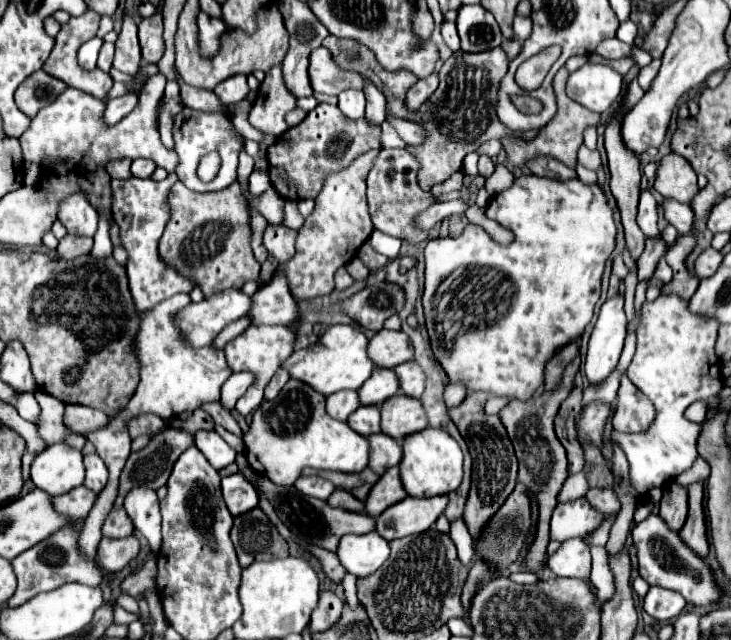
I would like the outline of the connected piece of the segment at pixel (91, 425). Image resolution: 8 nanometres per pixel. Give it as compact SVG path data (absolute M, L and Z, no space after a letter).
M66 404L64 421L72 431L96 431L100 427L108 425L106 413L100 413L98 409L82 407L82 405Z

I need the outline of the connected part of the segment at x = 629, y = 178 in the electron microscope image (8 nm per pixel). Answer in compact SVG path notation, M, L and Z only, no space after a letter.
M614 119L606 133L604 133L604 139L606 139L606 153L608 153L608 167L610 167L610 191L612 195L616 197L618 201L618 209L620 209L620 215L622 215L622 225L624 225L624 233L626 233L626 245L628 245L628 251L634 259L638 259L644 251L644 233L640 231L638 223L636 223L636 213L638 213L638 195L640 195L640 177L642 177L642 171L640 171L640 163L638 163L638 155L634 155L630 149L624 147L622 143L622 137L620 137L620 119Z

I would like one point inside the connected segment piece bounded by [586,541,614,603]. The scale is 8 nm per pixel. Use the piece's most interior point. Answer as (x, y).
(601, 575)

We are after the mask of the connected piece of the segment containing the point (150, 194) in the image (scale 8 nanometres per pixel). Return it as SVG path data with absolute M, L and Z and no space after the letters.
M168 173L168 177L162 183L156 183L152 179L126 179L118 181L112 179L112 191L114 191L114 219L120 225L120 235L122 243L128 251L128 281L130 281L130 291L134 297L134 303L138 311L148 311L162 299L168 299L176 293L190 293L196 283L194 279L188 279L180 275L176 269L172 269L168 263L160 259L158 253L158 241L164 233L164 227L168 223L168 207L166 207L166 197L170 187L178 181L174 173Z

